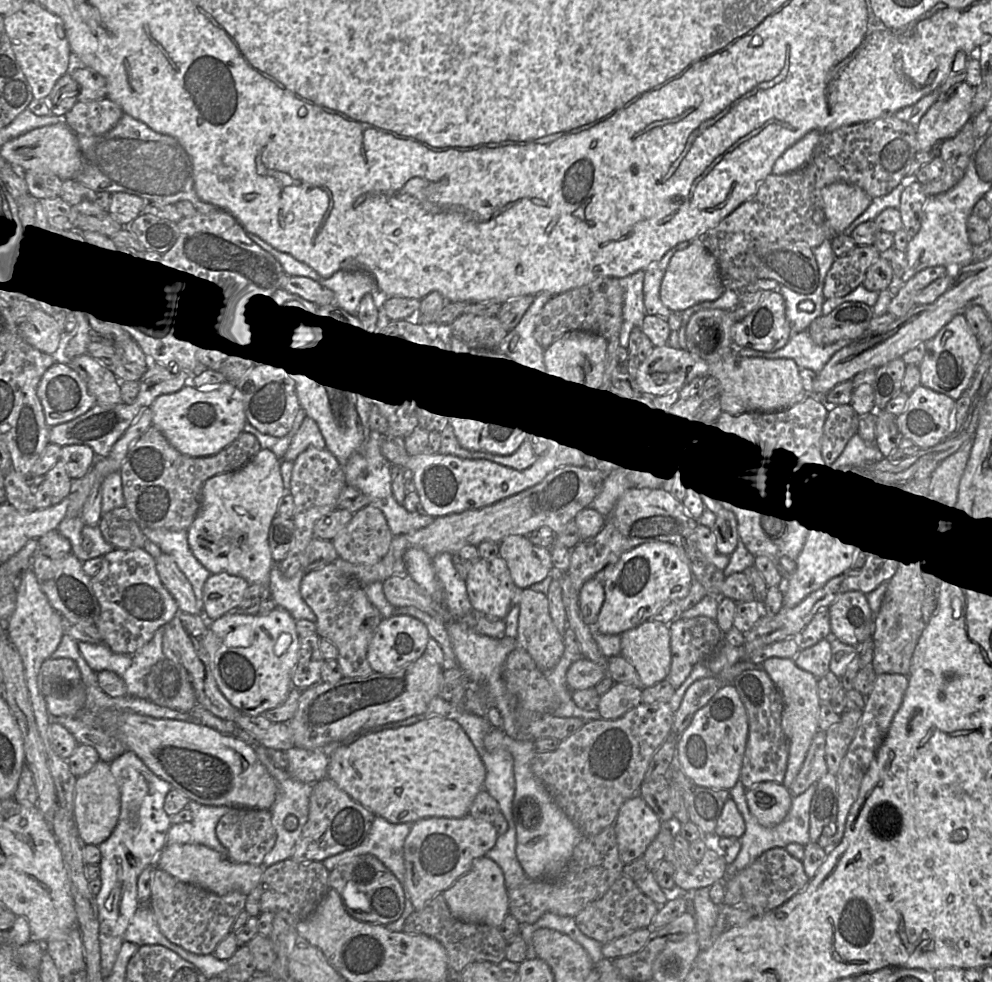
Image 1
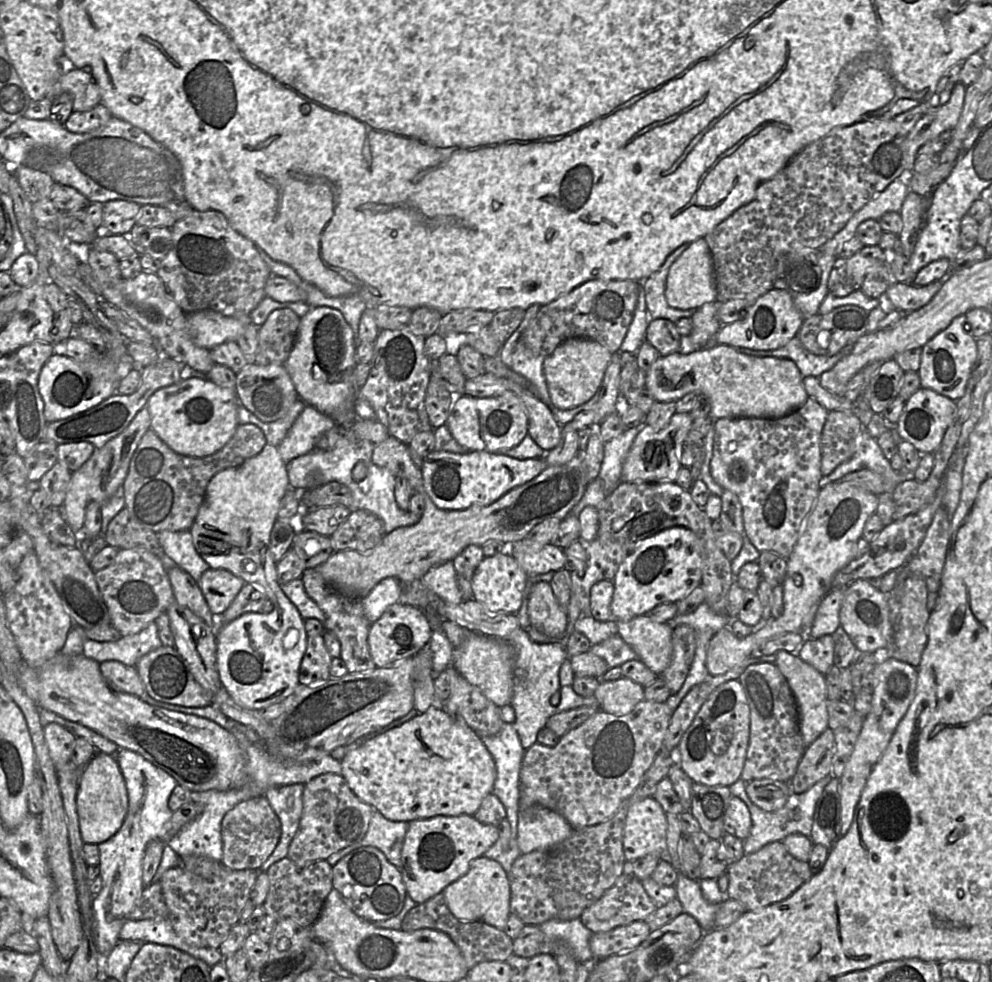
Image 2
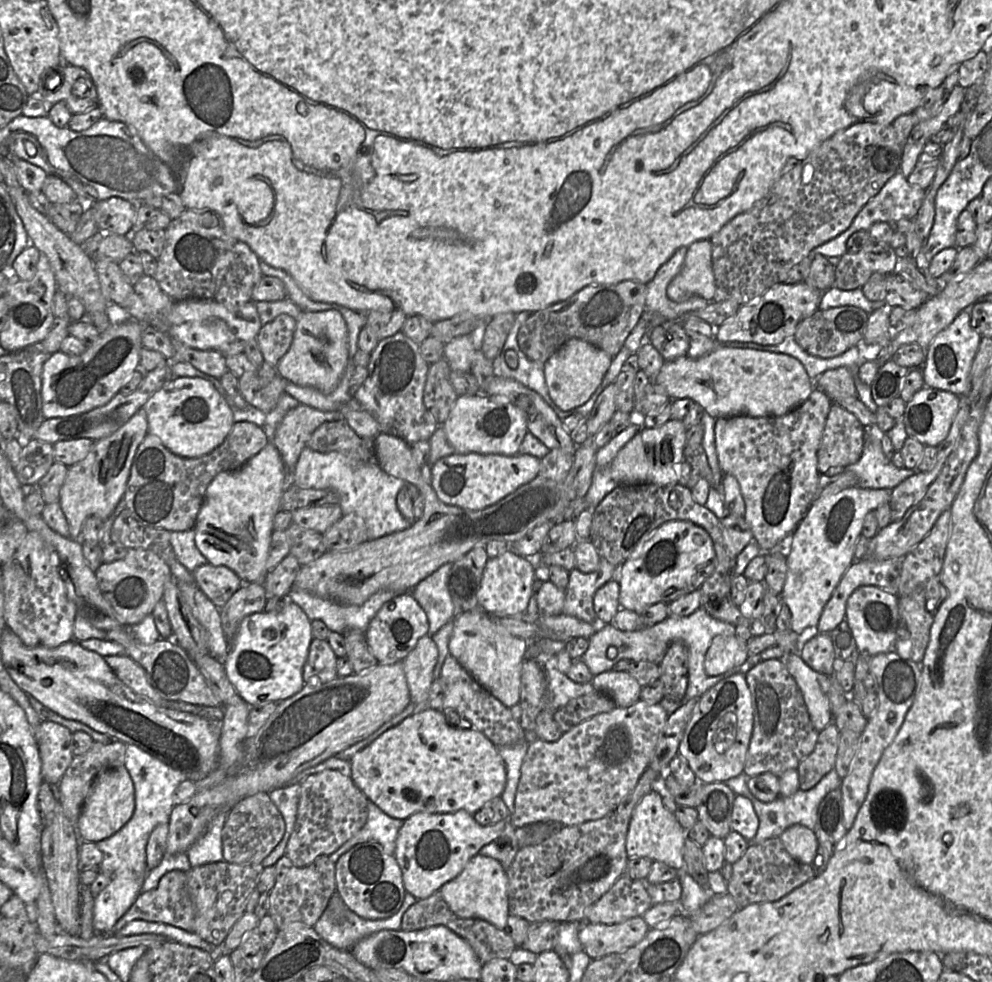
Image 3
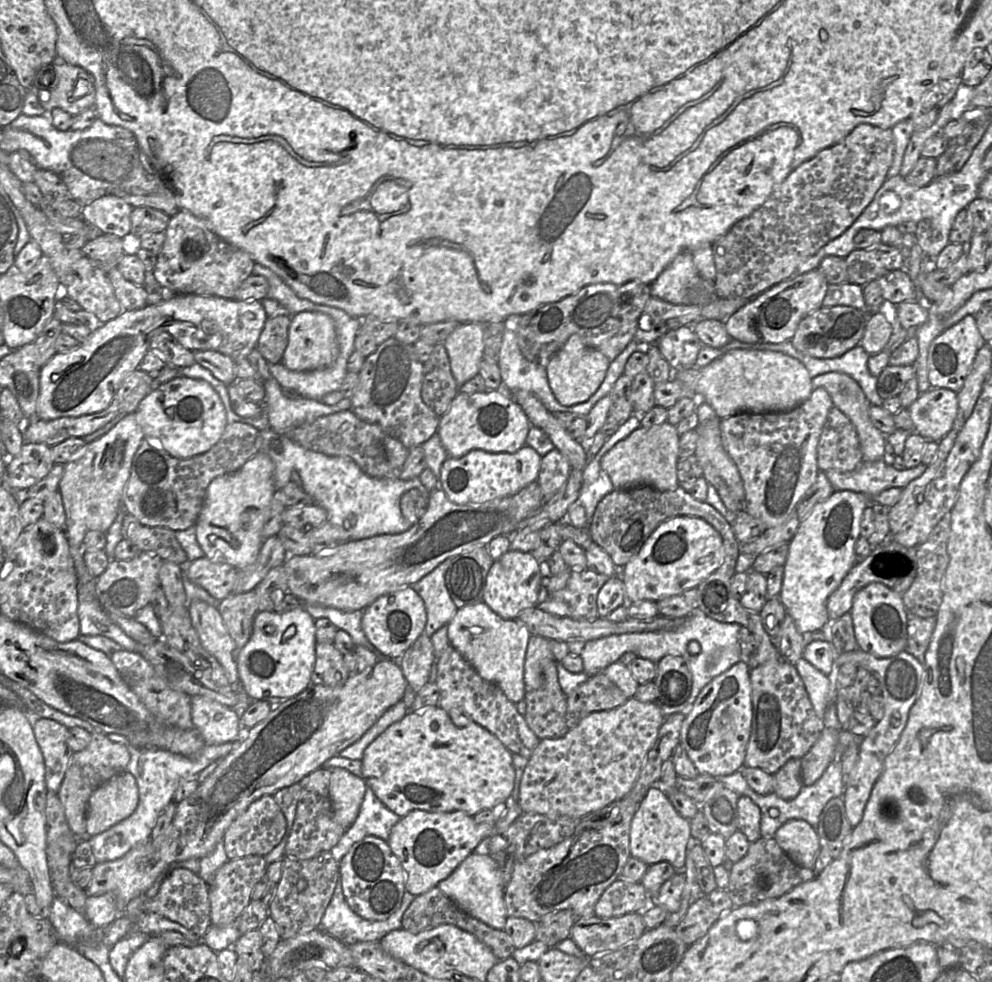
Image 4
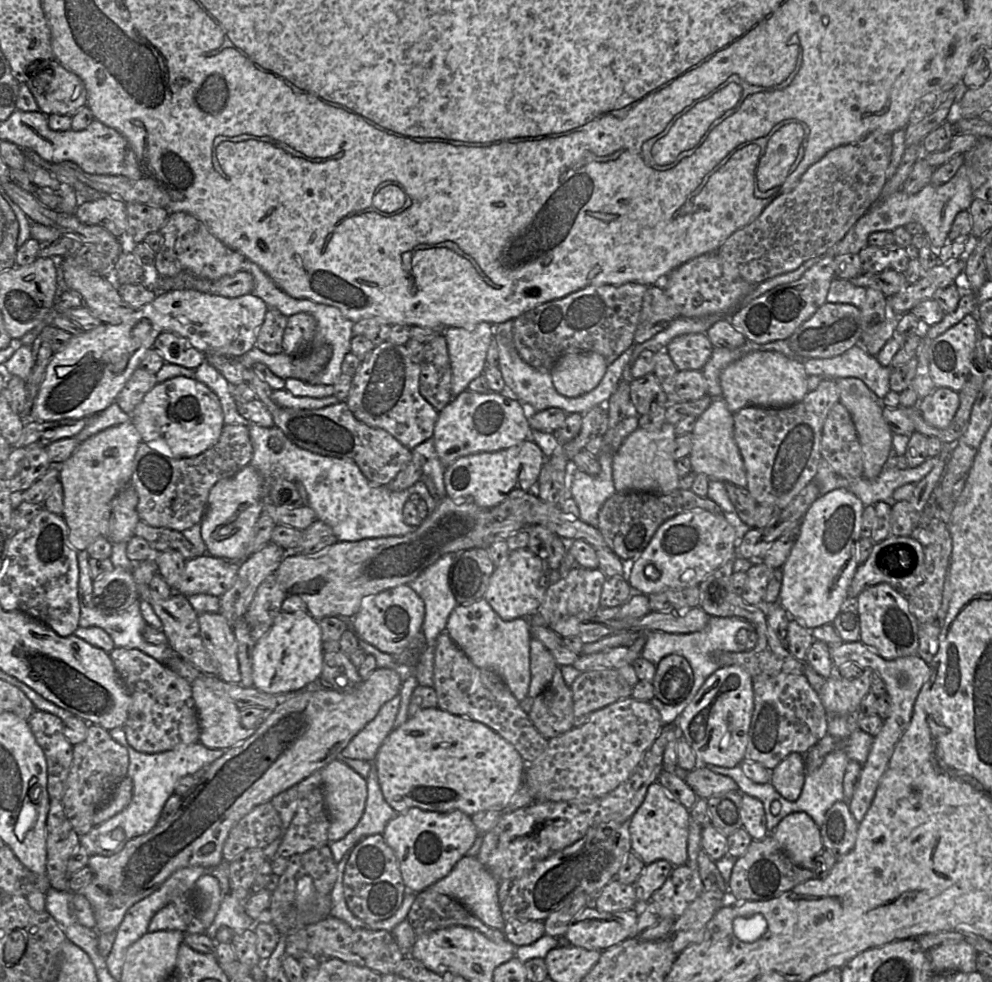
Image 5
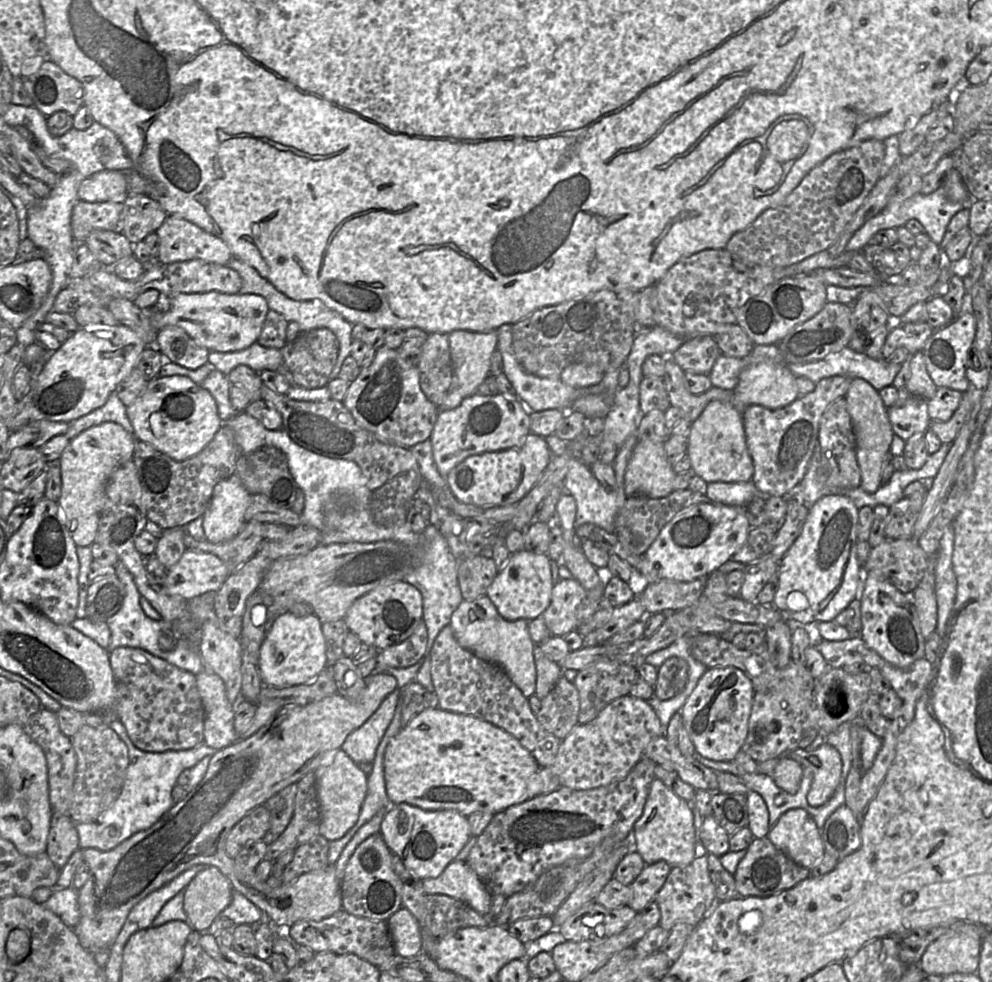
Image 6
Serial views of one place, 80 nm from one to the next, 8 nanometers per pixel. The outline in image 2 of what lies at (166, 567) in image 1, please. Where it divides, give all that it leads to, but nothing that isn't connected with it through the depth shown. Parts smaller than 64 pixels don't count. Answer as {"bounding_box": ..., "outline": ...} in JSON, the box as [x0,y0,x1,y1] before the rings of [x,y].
{"bounding_box":[167,566,222,637],"outline":[[[178,566],[167,570],[167,575],[171,584],[173,596],[177,603],[186,607],[196,616],[200,617],[214,631],[215,637],[218,630],[222,627],[222,615],[213,615],[202,594],[201,588],[193,577]]]}

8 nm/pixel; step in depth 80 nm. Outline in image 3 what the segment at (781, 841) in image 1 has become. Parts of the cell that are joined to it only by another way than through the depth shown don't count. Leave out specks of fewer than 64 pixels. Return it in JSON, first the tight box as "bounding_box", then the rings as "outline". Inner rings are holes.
{"bounding_box":[724,768,841,843],"outline":[[[833,768],[829,773],[827,773],[813,788],[810,790],[798,790],[791,796],[779,796],[772,802],[762,802],[752,795],[747,786],[747,777],[744,773],[733,777],[724,783],[732,789],[736,795],[742,795],[748,798],[754,807],[754,810],[759,819],[759,826],[757,833],[751,843],[762,843],[763,841],[780,837],[780,835],[790,826],[794,824],[801,824],[810,830],[815,830],[815,825],[817,822],[817,810],[822,799],[832,790],[838,789],[841,784],[841,778],[839,777],[837,771]],[[770,813],[775,813],[776,818],[774,821],[770,818]]]}

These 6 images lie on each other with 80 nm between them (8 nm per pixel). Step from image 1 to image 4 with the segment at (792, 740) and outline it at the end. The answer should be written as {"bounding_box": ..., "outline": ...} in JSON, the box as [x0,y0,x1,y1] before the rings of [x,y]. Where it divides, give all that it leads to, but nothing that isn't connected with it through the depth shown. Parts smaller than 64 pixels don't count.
{"bounding_box":[794,657,835,719],"outline":[[[803,657],[794,663],[808,693],[816,715],[823,719],[826,707],[830,701],[835,701],[835,688],[833,677],[828,677]]]}

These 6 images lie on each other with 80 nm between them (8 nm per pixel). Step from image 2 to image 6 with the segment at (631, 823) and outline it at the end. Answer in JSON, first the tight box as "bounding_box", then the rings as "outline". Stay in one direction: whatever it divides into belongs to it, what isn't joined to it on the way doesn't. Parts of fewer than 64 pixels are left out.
{"bounding_box":[632,777,698,867],"outline":[[[656,777],[651,782],[643,813],[634,824],[632,847],[646,865],[662,860],[671,867],[685,867],[698,855],[692,805]]]}

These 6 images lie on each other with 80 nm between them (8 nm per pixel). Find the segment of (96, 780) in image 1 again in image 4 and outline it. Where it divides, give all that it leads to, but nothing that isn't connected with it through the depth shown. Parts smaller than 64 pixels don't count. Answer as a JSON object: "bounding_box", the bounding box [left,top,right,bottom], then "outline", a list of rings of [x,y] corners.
{"bounding_box":[85,770,138,838],"outline":[[[128,770],[95,788],[87,804],[85,838],[100,834],[128,818],[138,801],[138,786]]]}

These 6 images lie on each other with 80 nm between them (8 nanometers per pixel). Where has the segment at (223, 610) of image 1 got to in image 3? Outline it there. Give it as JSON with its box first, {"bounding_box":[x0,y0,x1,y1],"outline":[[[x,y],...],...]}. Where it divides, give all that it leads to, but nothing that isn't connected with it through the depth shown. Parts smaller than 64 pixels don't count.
{"bounding_box":[192,562,243,609],"outline":[[[209,562],[199,566],[192,575],[198,587],[219,609],[243,585],[233,570],[226,566],[213,566]]]}

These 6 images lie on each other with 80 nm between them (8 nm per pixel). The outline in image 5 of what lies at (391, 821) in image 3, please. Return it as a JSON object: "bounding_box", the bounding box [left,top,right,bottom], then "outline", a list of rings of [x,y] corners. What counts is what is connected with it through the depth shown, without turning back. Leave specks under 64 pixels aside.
{"bounding_box":[329,762,398,863],"outline":[[[373,762],[366,781],[367,798],[362,817],[344,838],[329,844],[336,863],[339,863],[343,856],[361,840],[374,834],[383,834],[387,823],[398,814],[383,796]]]}

